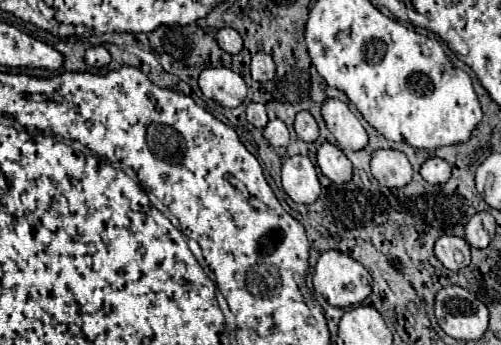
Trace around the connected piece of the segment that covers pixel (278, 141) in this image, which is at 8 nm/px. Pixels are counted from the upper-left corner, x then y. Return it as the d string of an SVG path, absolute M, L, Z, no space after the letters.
M271 119L267 125L265 125L265 129L263 129L263 137L273 145L273 147L287 147L287 143L289 143L289 131L287 131L287 127L283 125L283 121L279 121L279 119Z

